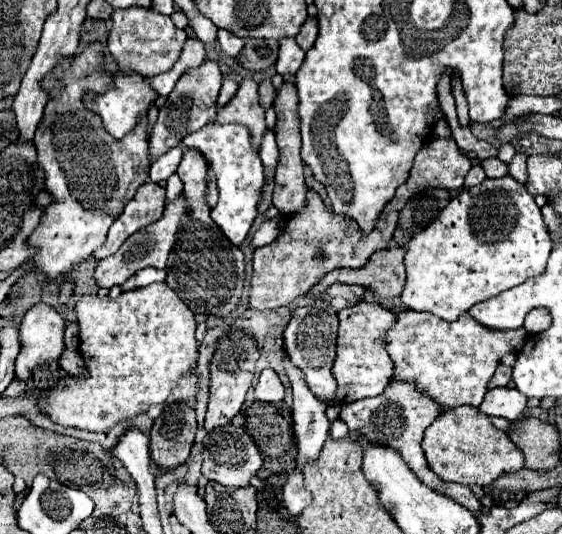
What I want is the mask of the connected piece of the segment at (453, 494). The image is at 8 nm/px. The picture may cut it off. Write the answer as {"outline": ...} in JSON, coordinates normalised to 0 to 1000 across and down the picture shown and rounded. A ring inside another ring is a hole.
{"outline":[[[699,713],[674,743],[664,747],[642,747],[621,758],[610,758],[607,766],[607,785],[621,796],[621,811],[625,818],[632,815],[646,815],[649,822],[674,830],[674,833],[689,833],[706,841],[706,848],[714,848],[714,856],[721,860],[721,867],[738,882],[738,890],[756,901],[760,912],[810,934],[813,942],[820,942],[824,949],[831,949],[838,961],[852,964],[863,957],[859,942],[849,934],[849,927],[831,912],[831,908],[806,908],[795,901],[785,901],[760,871],[753,841],[749,841],[749,822],[753,822],[753,807],[785,777],[781,758],[756,743],[753,736],[746,736],[742,728],[735,728],[735,721],[724,721],[717,713]]]}

